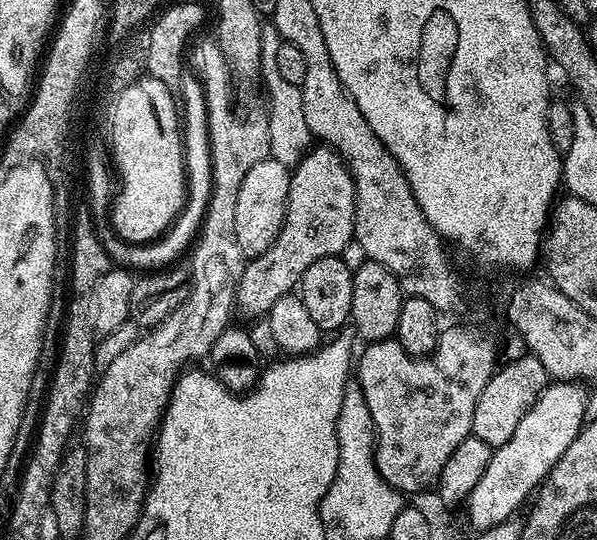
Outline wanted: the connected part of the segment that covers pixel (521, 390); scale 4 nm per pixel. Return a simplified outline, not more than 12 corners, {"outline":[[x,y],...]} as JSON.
{"outline":[[541,359],[500,364],[477,407],[472,434],[509,443],[548,384]]}

